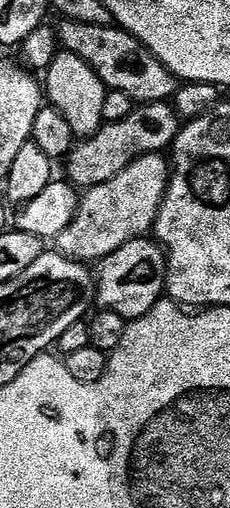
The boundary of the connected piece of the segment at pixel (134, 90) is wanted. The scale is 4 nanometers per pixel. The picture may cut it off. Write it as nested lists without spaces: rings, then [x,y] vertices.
[[[61,22],[58,27],[58,43],[71,55],[82,57],[90,69],[98,73],[109,91],[126,93],[137,104],[168,101],[177,92],[178,80],[175,75],[150,53],[130,32],[116,25],[95,23]]]

